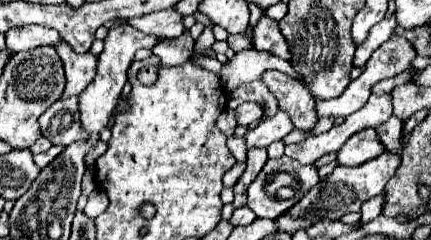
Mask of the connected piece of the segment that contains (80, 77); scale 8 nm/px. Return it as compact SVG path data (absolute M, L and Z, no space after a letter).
M60 40L56 46L58 56L64 62L64 72L66 72L66 88L62 98L68 98L72 94L80 94L96 76L96 62L98 58L92 52L86 54L76 54L68 42Z

